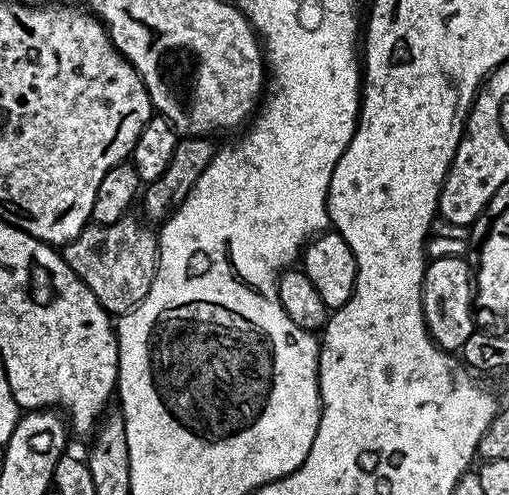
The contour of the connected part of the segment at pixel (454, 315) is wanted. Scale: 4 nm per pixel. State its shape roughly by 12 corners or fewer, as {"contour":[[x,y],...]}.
{"contour":[[432,259],[421,289],[435,345],[460,351],[475,329],[475,274]]}

